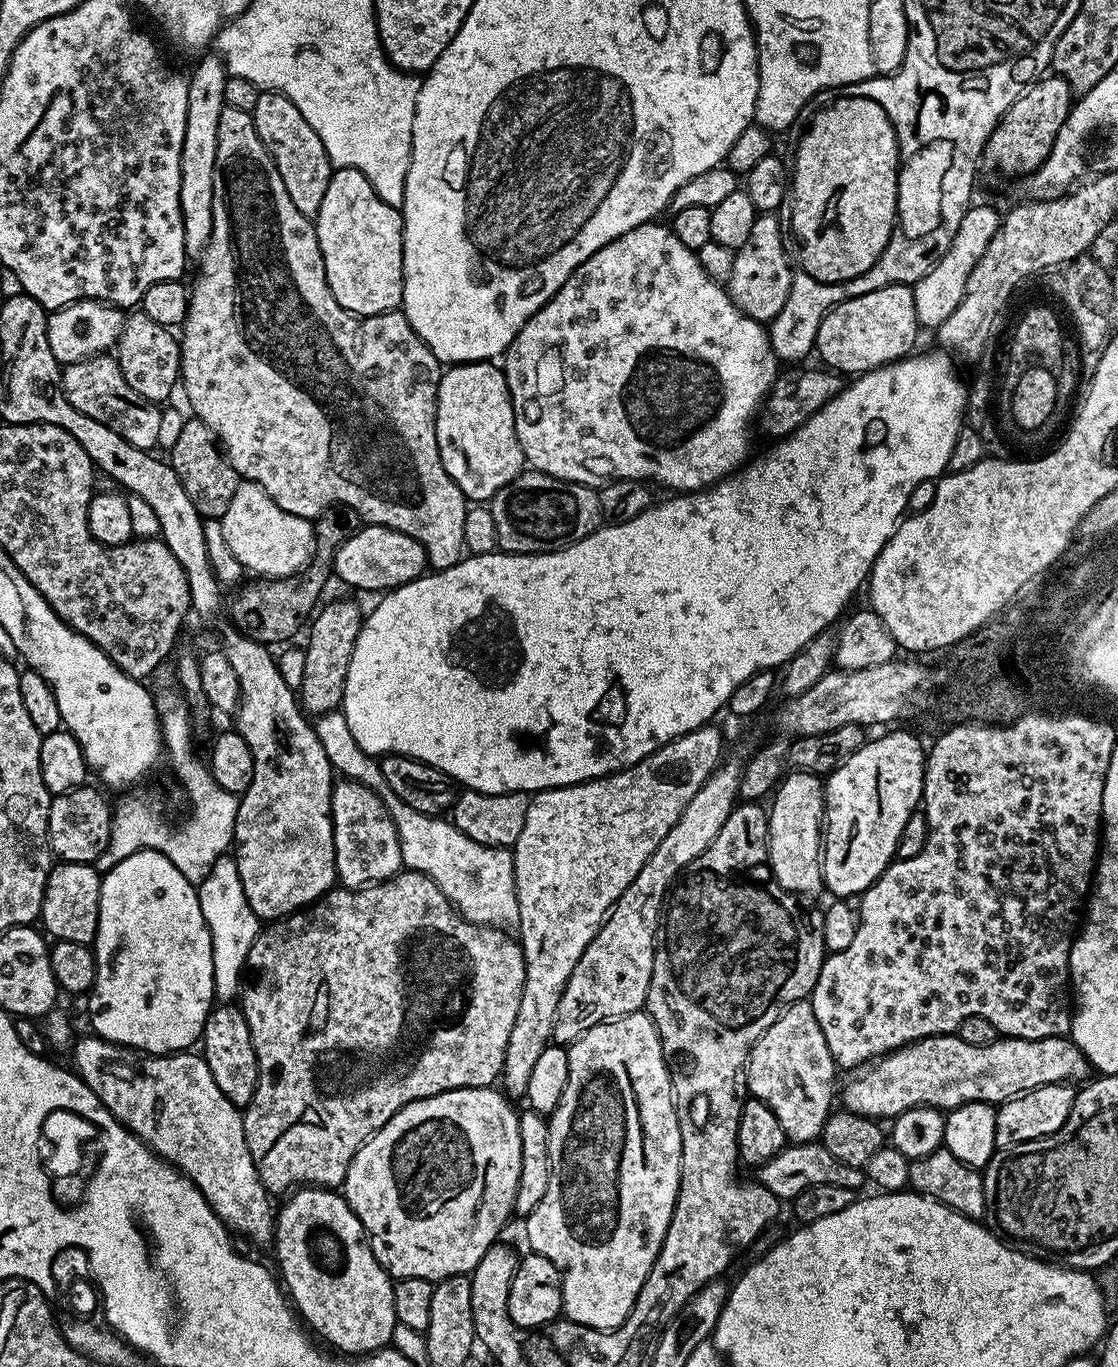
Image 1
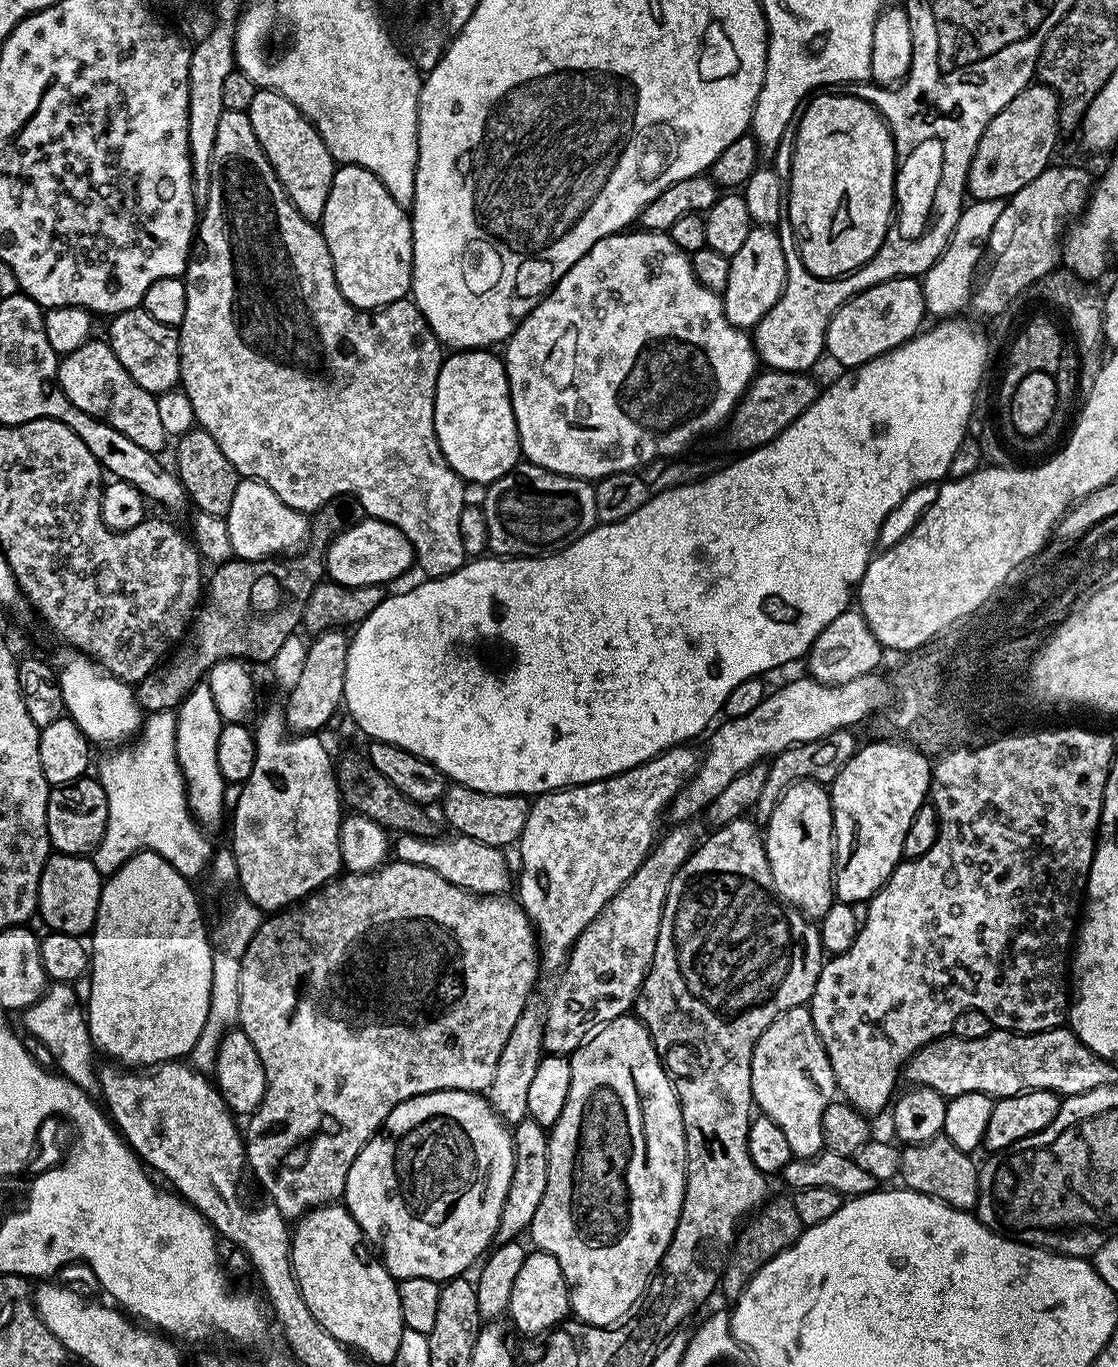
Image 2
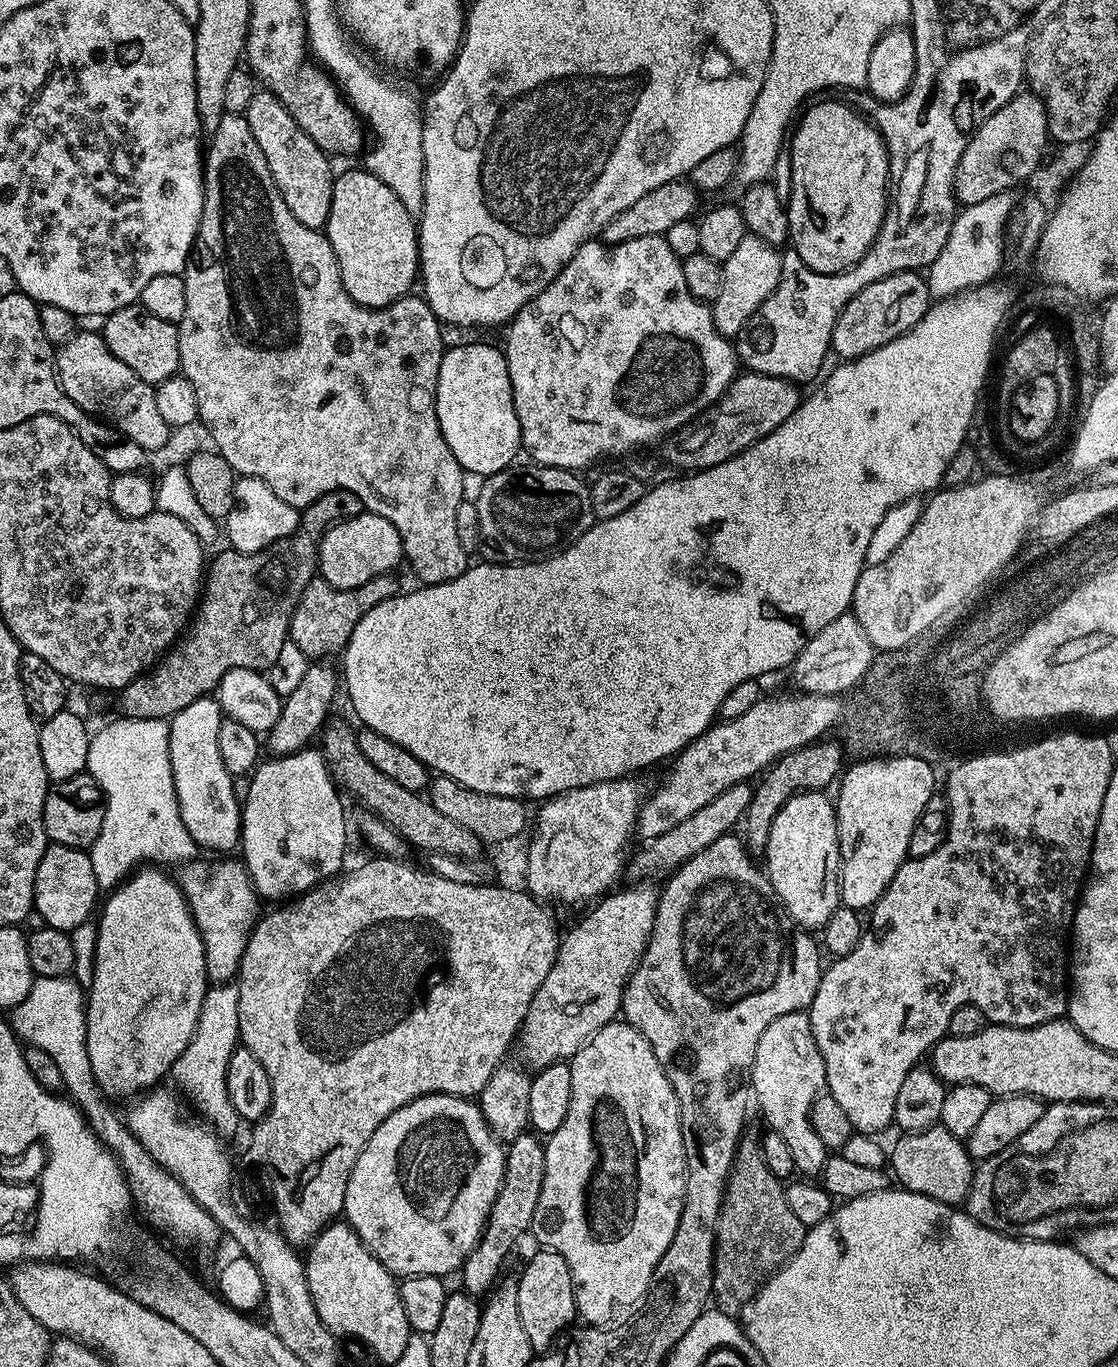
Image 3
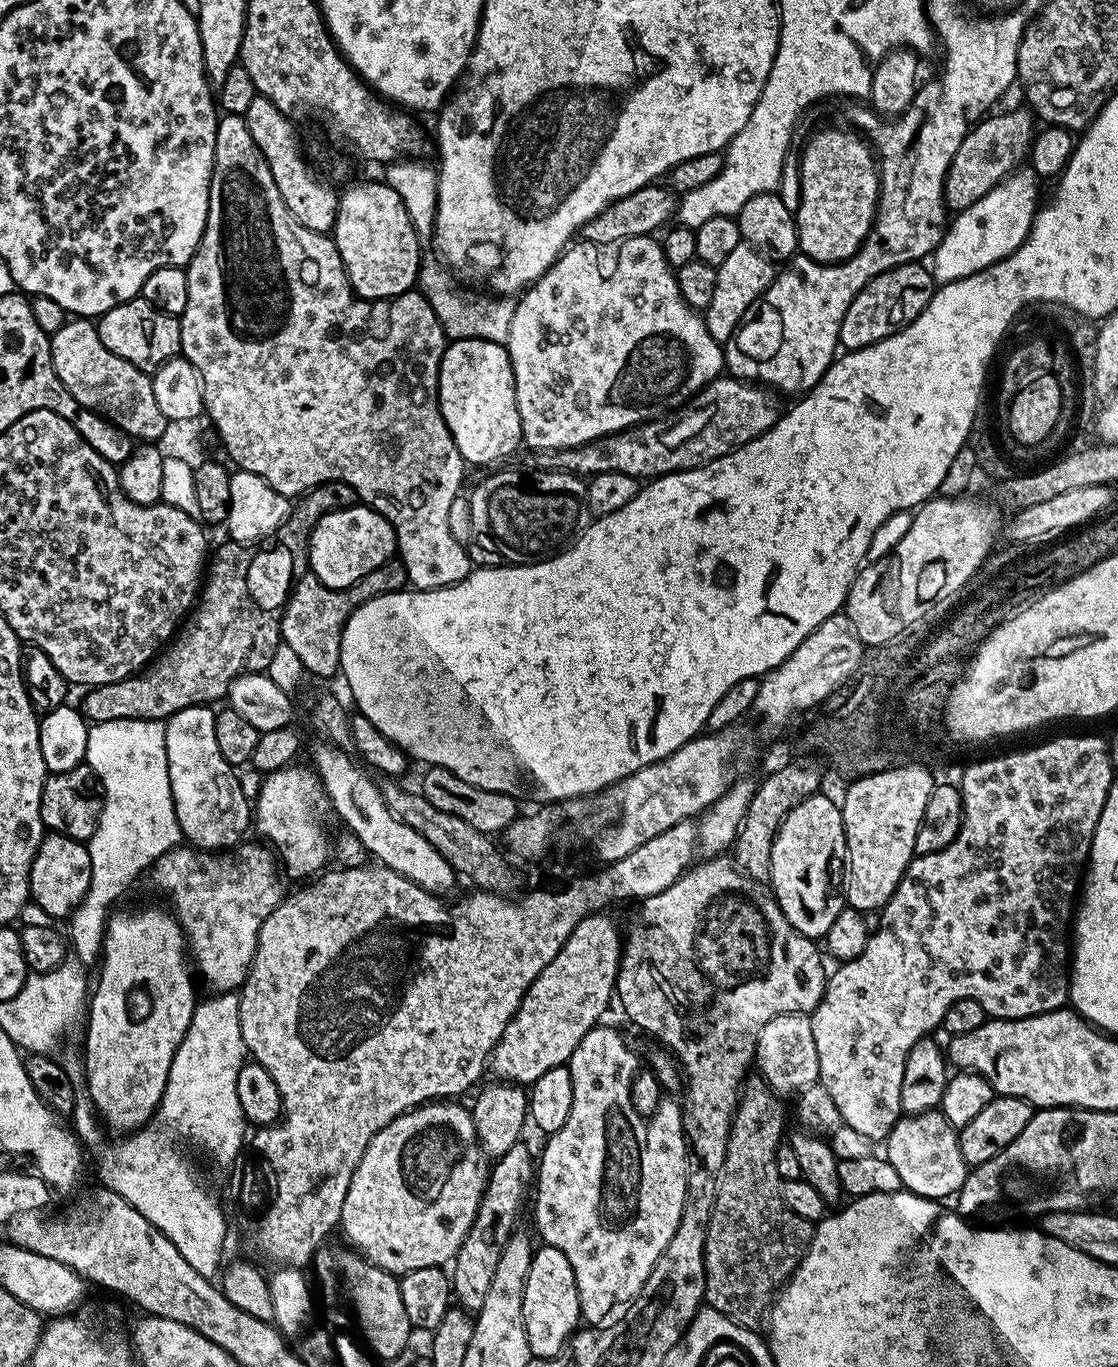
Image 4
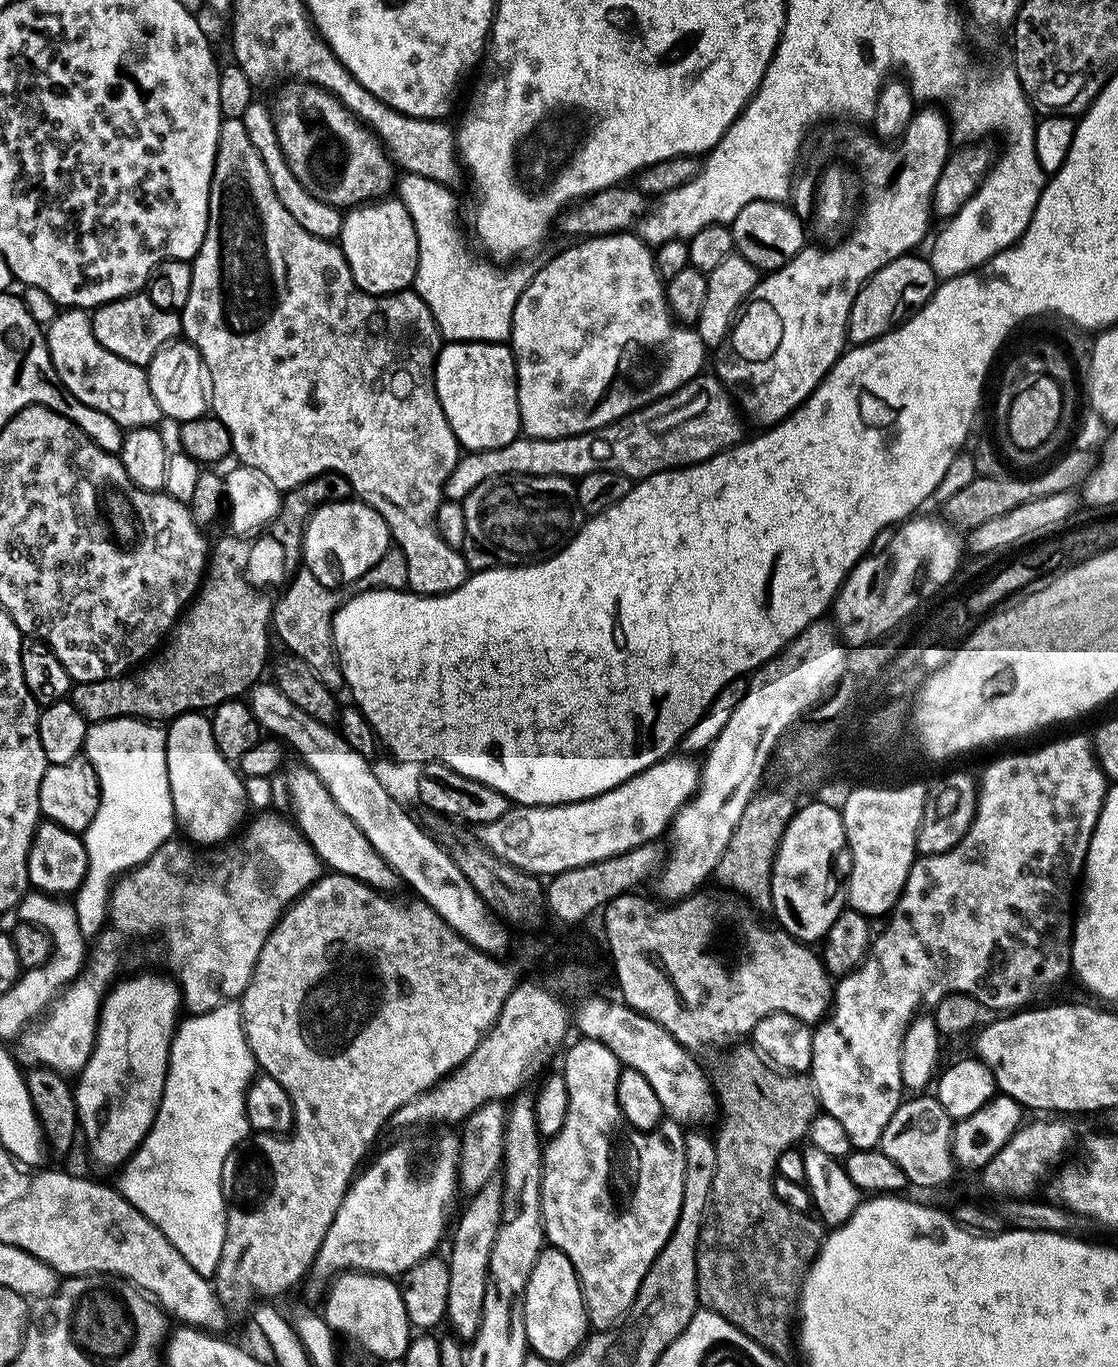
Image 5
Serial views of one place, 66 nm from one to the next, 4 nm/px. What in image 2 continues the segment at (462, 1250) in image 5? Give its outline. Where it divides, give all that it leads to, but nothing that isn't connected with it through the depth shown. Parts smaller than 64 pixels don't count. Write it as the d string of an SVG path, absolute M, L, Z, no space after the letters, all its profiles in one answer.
M529 1118L515 1124L511 1134L514 1174L510 1178L510 1190L506 1190L506 1202L502 1206L502 1218L496 1231L496 1240L500 1242L515 1240L521 1235L519 1232L527 1233L531 1229L538 1202L542 1202L542 1194L546 1194L546 1178L550 1178L549 1129Z

